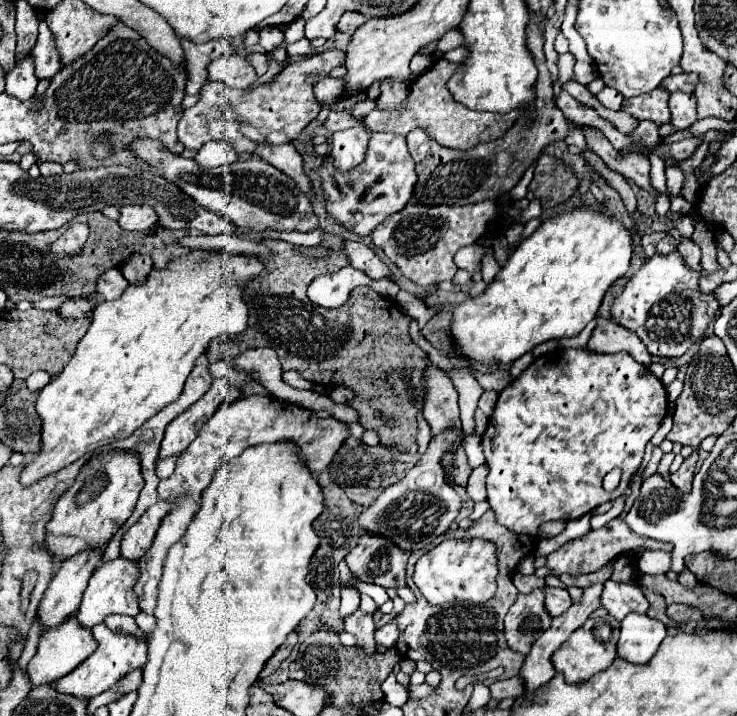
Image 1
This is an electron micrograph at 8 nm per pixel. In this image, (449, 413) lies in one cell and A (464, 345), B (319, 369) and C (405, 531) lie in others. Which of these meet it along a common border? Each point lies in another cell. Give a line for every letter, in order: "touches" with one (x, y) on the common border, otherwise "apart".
A: apart
B: touches (424, 387)
C: touches (446, 430)

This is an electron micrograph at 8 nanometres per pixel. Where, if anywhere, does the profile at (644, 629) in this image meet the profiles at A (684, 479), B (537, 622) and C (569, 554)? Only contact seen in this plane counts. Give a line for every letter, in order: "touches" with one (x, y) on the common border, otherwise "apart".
A: apart
B: apart
C: apart

